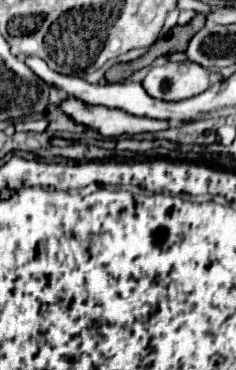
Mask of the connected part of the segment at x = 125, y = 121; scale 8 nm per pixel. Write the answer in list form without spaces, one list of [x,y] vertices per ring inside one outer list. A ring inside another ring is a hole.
[[[66,98],[64,102],[60,102],[60,110],[76,124],[94,128],[106,138],[118,138],[122,134],[158,132],[168,128],[168,122],[164,120],[136,118],[132,114],[124,114],[124,110],[106,108],[106,106],[88,106],[76,98]]]

